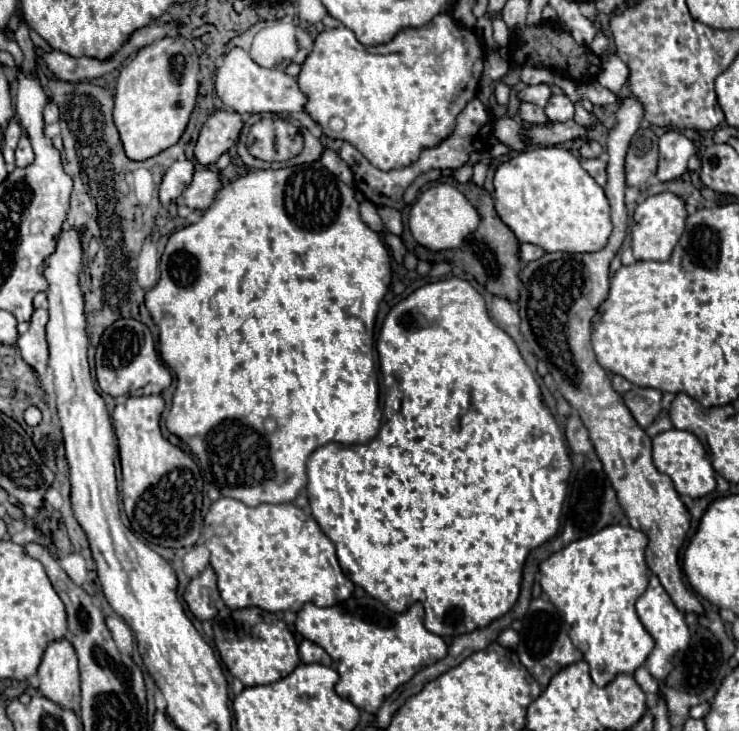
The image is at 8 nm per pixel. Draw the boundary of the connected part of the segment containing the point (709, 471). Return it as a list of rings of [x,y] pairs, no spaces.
[[[669,429],[669,431],[653,437],[653,463],[661,473],[671,477],[675,489],[681,495],[689,495],[691,499],[701,499],[701,497],[713,493],[717,487],[711,457],[707,455],[707,451],[699,443],[699,439],[689,431]]]

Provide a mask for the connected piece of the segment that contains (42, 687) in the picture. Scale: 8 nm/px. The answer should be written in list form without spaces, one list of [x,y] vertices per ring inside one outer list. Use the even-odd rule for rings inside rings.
[[[67,639],[51,641],[39,665],[39,691],[61,707],[79,713],[79,667],[77,653]]]

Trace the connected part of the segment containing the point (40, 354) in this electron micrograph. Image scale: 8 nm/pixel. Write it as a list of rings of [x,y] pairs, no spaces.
[[[37,307],[31,315],[29,321],[29,329],[19,335],[17,339],[17,347],[23,355],[23,359],[39,373],[43,375],[47,369],[47,361],[49,361],[49,347],[47,347],[47,321],[49,321],[49,313],[43,307]]]

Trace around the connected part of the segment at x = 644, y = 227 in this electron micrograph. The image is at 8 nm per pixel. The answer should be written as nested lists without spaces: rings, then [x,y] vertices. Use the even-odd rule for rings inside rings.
[[[659,193],[659,195],[647,197],[635,209],[635,215],[633,215],[633,227],[631,227],[633,257],[637,261],[667,261],[685,229],[685,219],[687,219],[685,203],[677,195]]]

